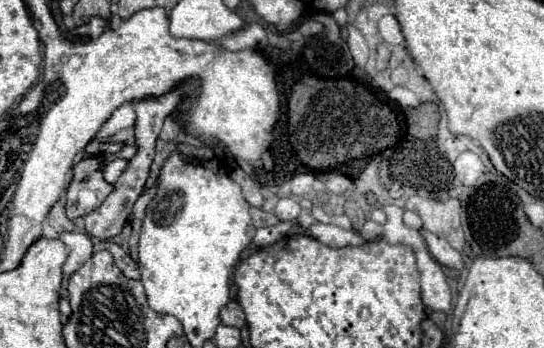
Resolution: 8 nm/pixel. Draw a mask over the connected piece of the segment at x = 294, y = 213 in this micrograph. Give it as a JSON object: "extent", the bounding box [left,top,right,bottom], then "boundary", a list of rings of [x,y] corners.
{"extent":[275,199,301,221],"boundary":[[[279,199],[277,203],[277,209],[275,209],[275,215],[281,219],[281,221],[291,221],[291,219],[297,219],[301,213],[301,207],[295,199]]]}

